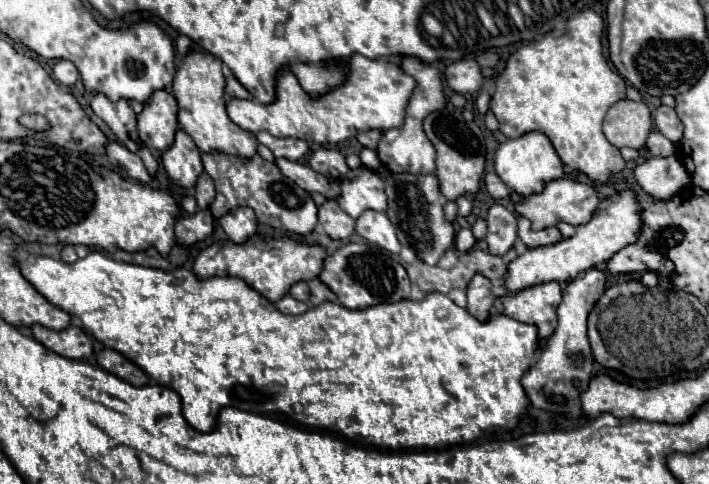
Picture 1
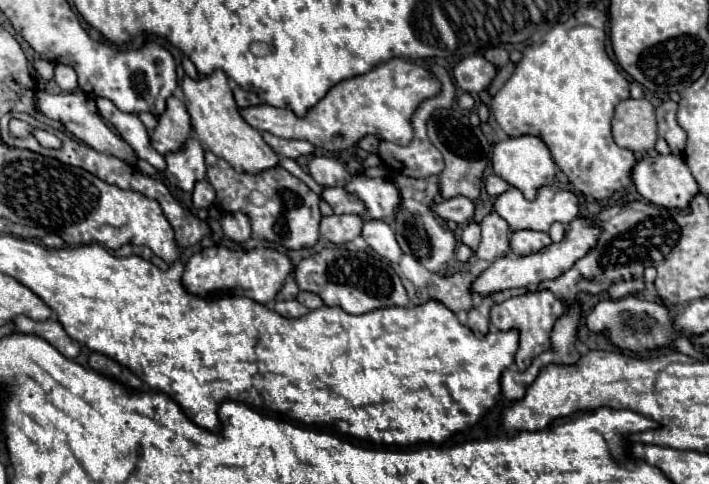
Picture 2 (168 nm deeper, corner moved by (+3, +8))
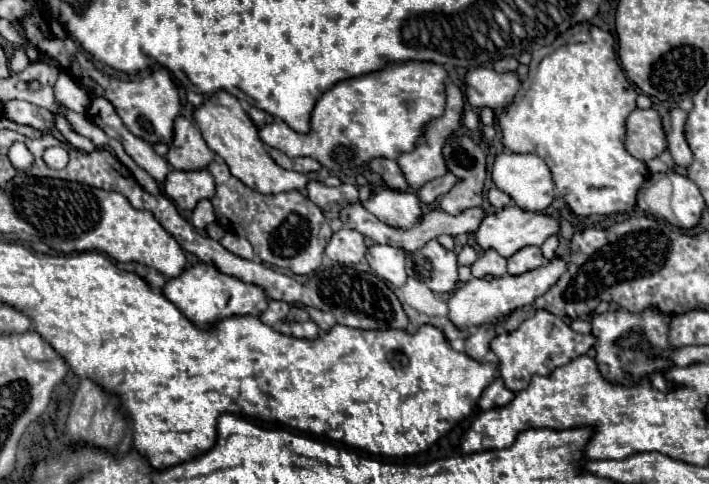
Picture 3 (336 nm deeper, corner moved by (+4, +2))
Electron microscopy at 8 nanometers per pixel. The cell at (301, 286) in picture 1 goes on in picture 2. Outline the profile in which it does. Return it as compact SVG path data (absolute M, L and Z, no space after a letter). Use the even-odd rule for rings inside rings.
M287 278L285 280L285 284L283 284L283 288L279 290L279 294L277 294L277 298L275 300L295 300L295 296L299 294L299 288L297 288L297 284L293 282L293 278Z

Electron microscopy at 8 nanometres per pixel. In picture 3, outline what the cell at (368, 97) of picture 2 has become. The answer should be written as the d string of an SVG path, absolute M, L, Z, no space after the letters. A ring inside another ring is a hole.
M434 62L390 64L388 68L384 68L380 72L372 72L372 74L360 76L360 78L350 78L350 80L338 82L334 88L324 92L320 96L318 104L314 106L308 134L298 134L286 122L274 120L270 124L264 124L264 128L258 130L258 136L264 144L278 148L292 158L296 158L296 156L316 158L322 166L326 166L334 172L362 166L370 158L380 158L380 156L396 160L400 154L412 152L416 138L420 136L424 124L430 118L436 118L444 112L444 106L446 106L444 78L446 78L446 70Z

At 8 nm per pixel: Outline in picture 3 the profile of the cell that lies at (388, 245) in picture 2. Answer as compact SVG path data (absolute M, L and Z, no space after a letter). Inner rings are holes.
M372 244L366 252L366 260L370 268L382 276L386 282L402 288L406 282L406 268L404 268L404 250L388 244Z

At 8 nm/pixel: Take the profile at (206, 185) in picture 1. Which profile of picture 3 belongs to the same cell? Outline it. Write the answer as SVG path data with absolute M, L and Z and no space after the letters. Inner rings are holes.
M200 200L192 212L192 224L198 228L198 230L204 230L208 224L212 224L216 218L214 218L214 208L212 208L212 202L210 200Z

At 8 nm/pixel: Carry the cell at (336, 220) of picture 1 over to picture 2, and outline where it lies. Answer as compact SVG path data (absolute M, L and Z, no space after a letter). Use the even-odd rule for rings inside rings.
M345 214L345 216L329 216L321 220L321 236L337 246L353 242L357 236L361 236L363 220L355 214Z

